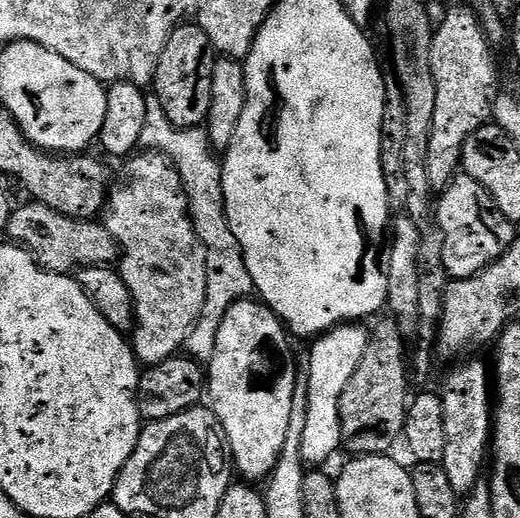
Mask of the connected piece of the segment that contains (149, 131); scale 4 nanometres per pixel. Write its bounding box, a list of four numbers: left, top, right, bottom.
[141,96,254,364]

